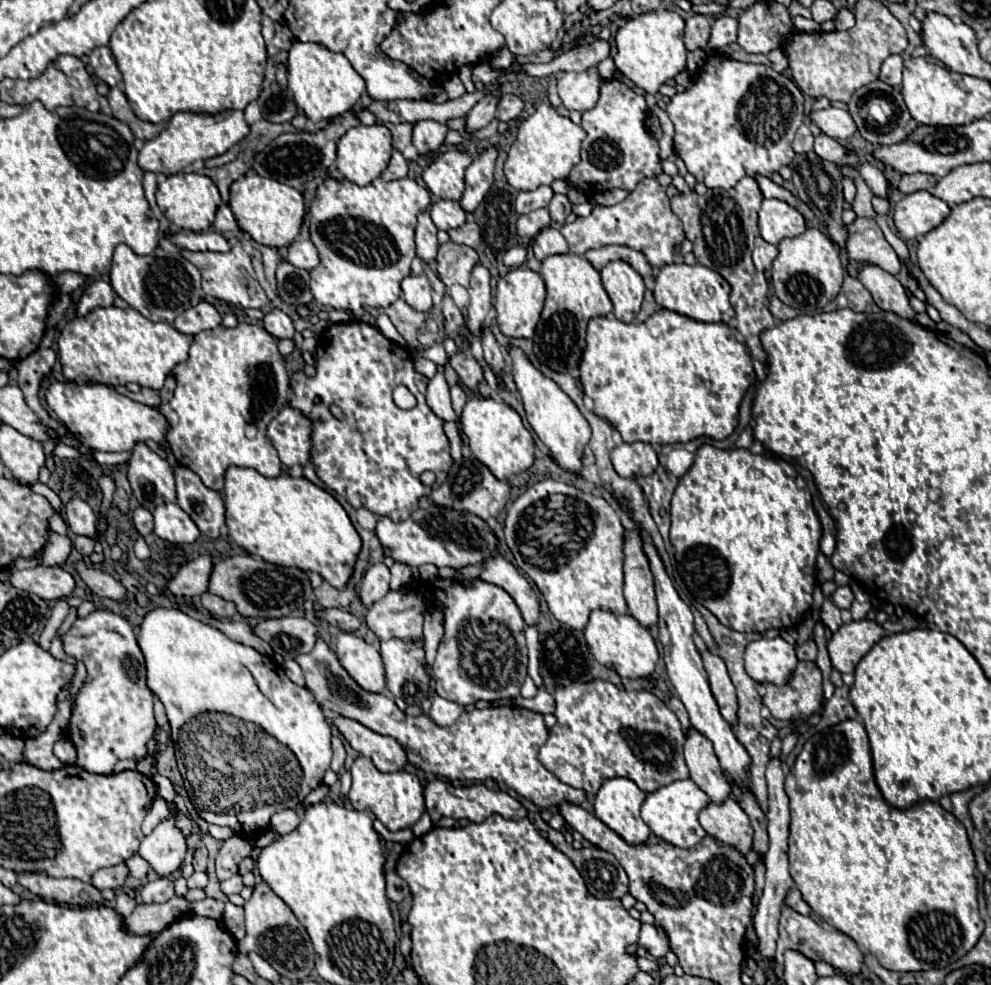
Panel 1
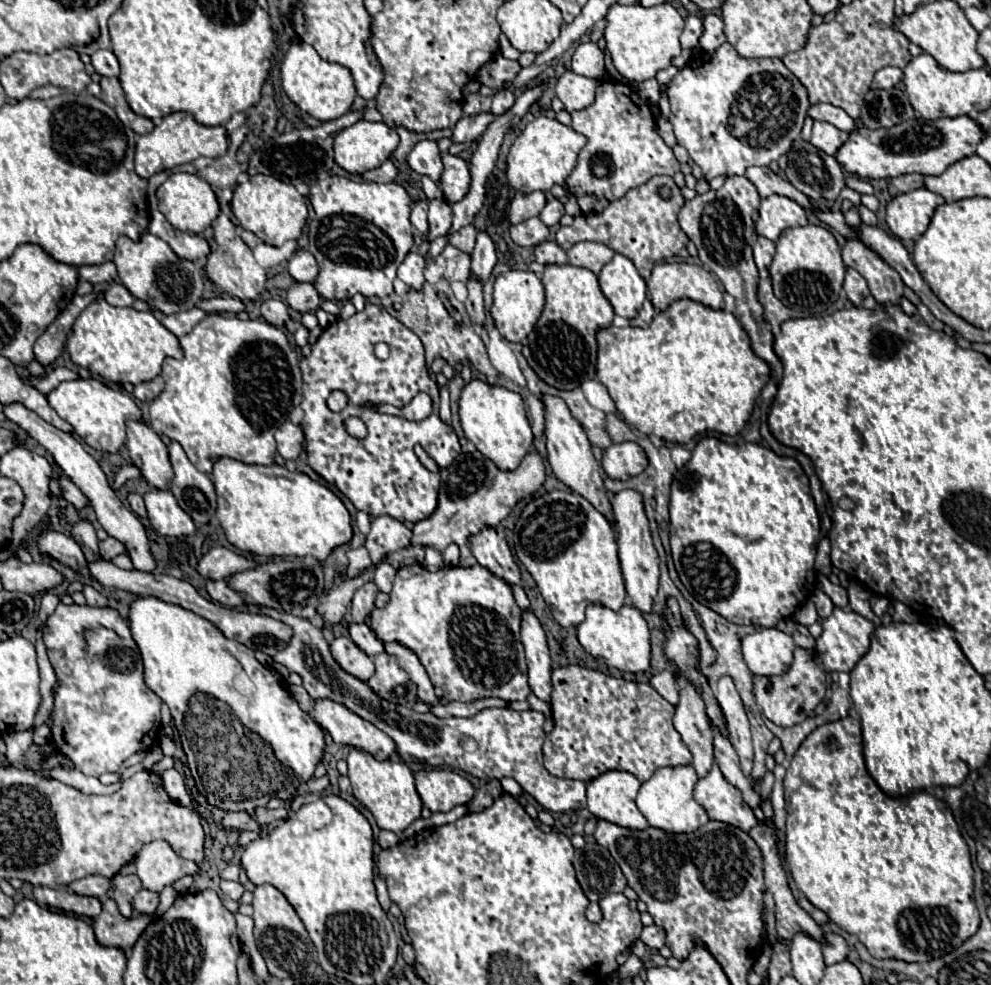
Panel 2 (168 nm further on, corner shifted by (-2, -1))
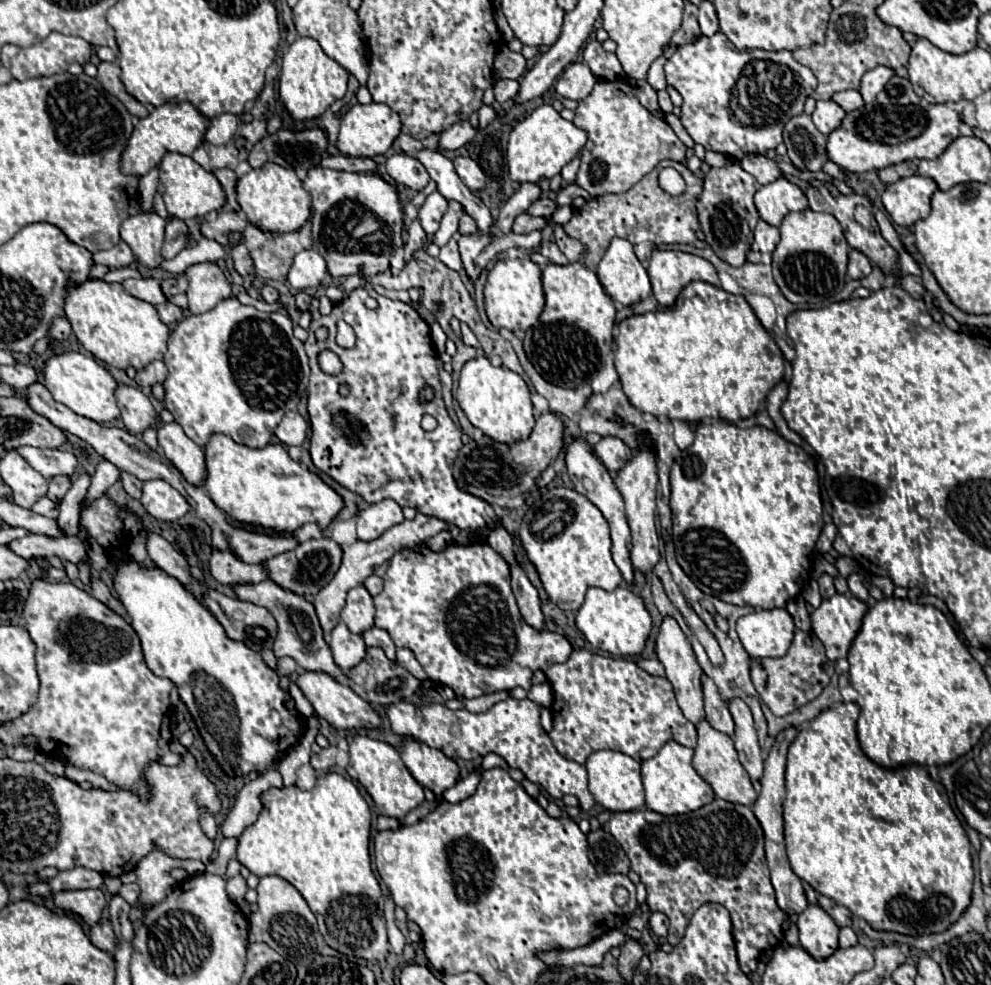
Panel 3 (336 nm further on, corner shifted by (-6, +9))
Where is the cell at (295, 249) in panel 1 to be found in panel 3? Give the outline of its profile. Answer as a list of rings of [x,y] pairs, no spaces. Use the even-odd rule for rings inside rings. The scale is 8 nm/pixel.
[[[303,250],[295,256],[295,262],[289,270],[289,284],[297,290],[317,288],[327,274],[327,262],[317,250]]]

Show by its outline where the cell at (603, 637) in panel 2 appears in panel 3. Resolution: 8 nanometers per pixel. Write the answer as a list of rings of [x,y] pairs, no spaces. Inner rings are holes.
[[[619,586],[613,592],[607,592],[603,588],[589,588],[583,606],[575,614],[575,622],[595,648],[605,650],[613,656],[641,654],[645,648],[645,640],[651,632],[651,616],[643,606],[641,596],[637,596],[625,586]]]

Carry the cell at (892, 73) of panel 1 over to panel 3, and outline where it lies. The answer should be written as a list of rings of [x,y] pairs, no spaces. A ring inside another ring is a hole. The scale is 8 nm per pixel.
[[[877,66],[877,68],[863,74],[859,92],[861,92],[865,104],[875,104],[877,94],[883,90],[883,86],[891,80],[893,74],[895,72],[891,68],[887,68],[887,66]]]

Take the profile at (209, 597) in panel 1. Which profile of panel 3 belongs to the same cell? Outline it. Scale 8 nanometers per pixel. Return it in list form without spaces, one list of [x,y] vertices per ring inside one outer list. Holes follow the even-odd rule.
[[[213,550],[211,556],[211,574],[217,582],[231,586],[239,582],[263,582],[269,578],[269,572],[261,564],[245,564],[233,552]]]

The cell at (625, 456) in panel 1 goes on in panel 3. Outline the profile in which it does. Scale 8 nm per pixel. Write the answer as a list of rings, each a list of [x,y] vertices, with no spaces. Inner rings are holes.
[[[601,438],[593,446],[593,452],[601,460],[601,464],[611,472],[617,472],[619,468],[623,468],[623,462],[627,462],[629,458],[629,450],[619,438]]]

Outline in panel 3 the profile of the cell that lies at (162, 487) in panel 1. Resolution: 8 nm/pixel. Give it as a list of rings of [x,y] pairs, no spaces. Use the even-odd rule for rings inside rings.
[[[119,384],[115,390],[115,398],[121,410],[121,420],[131,434],[141,434],[149,426],[159,426],[151,400],[139,388]]]

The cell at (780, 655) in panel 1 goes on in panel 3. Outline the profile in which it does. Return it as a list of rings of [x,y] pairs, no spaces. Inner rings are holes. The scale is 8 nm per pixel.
[[[783,608],[755,610],[737,620],[737,634],[751,658],[777,658],[787,652],[795,632],[793,618]]]

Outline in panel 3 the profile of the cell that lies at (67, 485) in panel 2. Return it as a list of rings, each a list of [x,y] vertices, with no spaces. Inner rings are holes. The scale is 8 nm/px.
[[[33,446],[15,448],[35,470],[39,470],[45,478],[53,478],[57,474],[73,474],[77,468],[77,456],[71,450],[43,450]]]

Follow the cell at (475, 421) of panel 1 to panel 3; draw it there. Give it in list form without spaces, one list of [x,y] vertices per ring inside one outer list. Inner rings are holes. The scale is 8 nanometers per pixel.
[[[485,356],[471,358],[463,364],[457,388],[457,402],[469,422],[497,442],[517,442],[529,438],[535,426],[533,404],[525,380],[509,368],[493,366]]]

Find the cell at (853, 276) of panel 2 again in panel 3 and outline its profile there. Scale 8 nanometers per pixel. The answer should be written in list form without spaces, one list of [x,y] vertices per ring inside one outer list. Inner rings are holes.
[[[851,250],[849,252],[849,272],[851,278],[863,278],[867,274],[871,274],[871,260],[859,252],[859,250]]]

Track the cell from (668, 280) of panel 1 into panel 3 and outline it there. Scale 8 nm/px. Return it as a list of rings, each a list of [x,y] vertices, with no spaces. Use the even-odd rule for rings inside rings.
[[[655,250],[649,260],[647,274],[653,296],[661,306],[673,306],[679,292],[693,280],[719,286],[719,278],[711,262],[679,250]]]

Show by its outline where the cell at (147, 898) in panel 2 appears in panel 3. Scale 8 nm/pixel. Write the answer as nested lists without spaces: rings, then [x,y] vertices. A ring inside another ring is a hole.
[[[123,884],[119,890],[119,896],[123,896],[131,906],[135,906],[137,898],[139,898],[139,886],[137,884]]]

